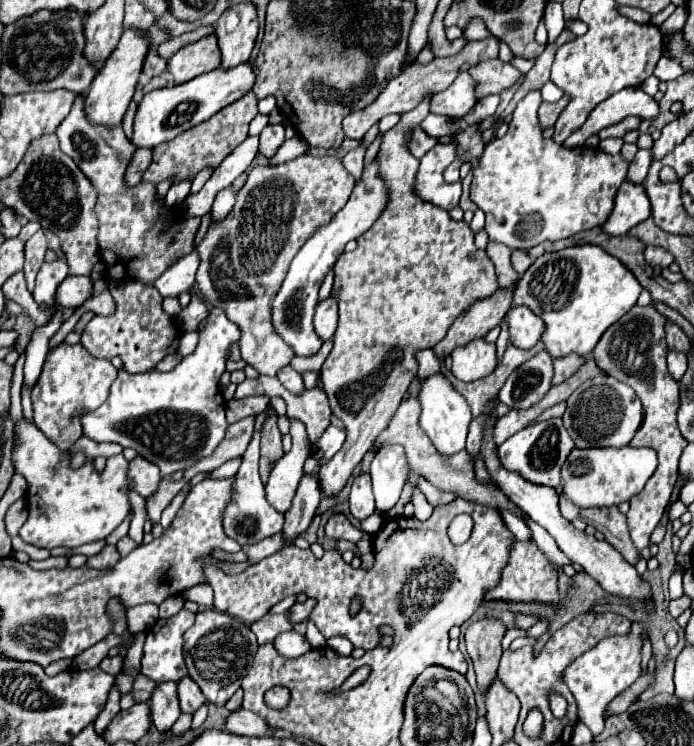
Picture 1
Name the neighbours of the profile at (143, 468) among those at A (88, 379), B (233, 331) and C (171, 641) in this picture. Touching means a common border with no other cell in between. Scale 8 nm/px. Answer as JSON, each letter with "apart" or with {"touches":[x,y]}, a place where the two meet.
{"A":"apart","B":{"touches":[153,463]},"C":"apart"}

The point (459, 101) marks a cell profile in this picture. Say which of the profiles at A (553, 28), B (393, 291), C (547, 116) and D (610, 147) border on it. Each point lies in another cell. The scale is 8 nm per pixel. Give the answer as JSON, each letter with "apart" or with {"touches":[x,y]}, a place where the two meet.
{"A":"apart","B":{"touches":[429,103]},"C":"apart","D":"apart"}

